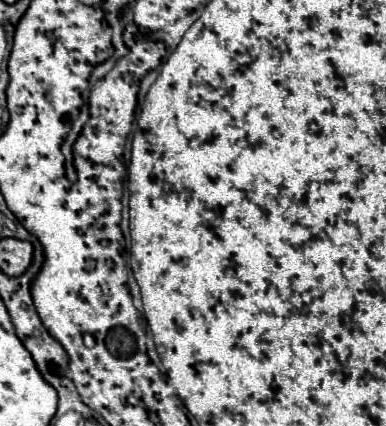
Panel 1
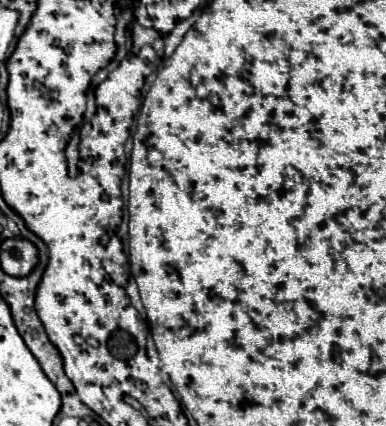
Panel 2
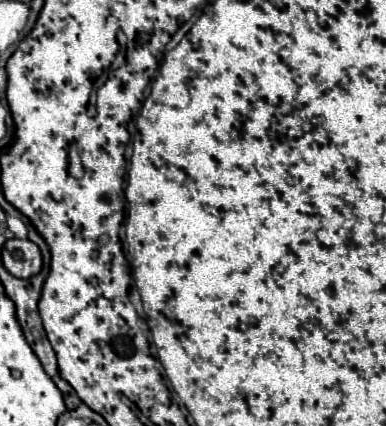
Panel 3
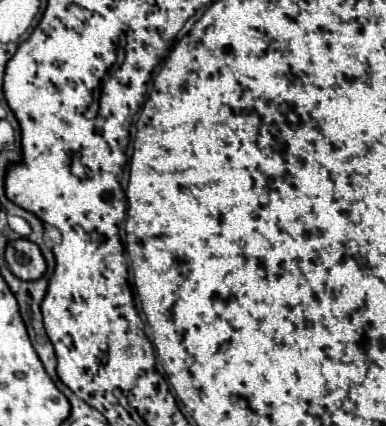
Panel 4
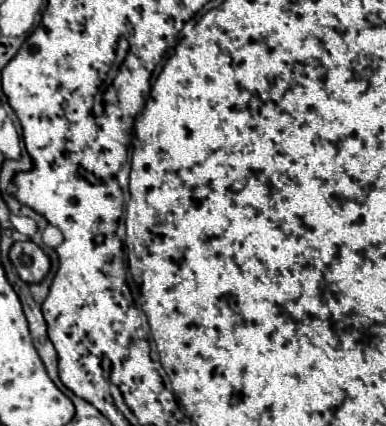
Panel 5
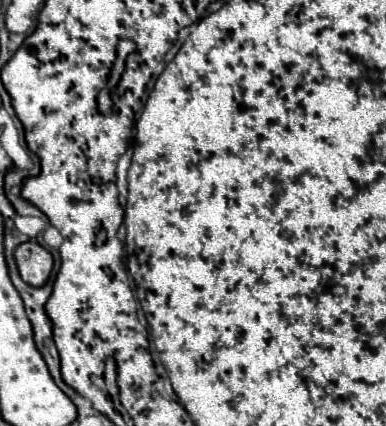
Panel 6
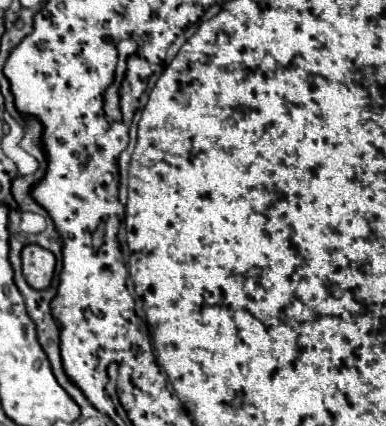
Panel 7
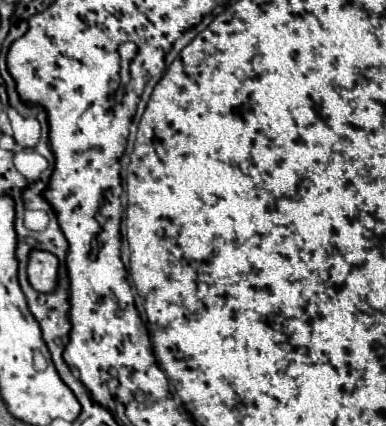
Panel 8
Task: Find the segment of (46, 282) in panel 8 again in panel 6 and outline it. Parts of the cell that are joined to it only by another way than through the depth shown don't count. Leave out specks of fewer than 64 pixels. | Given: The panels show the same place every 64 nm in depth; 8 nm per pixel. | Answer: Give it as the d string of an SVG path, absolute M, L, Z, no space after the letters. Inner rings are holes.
M30 240L30 242L20 244L14 256L18 262L20 276L26 284L32 284L32 286L46 284L52 272L52 264L54 264L52 254L46 248L42 248L36 240Z

